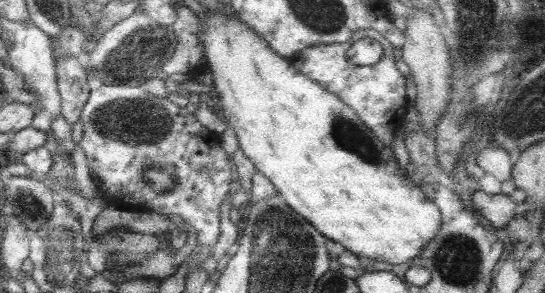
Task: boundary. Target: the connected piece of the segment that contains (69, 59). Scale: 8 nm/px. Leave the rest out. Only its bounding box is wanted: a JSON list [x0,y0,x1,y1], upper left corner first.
[54,55,89,130]

